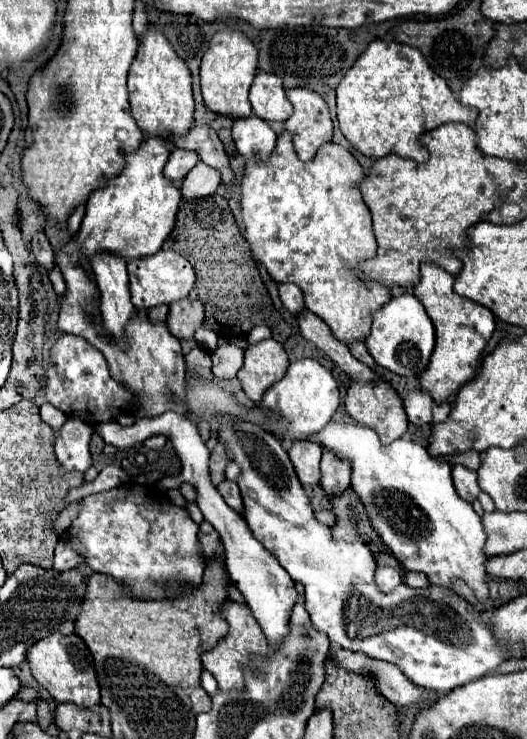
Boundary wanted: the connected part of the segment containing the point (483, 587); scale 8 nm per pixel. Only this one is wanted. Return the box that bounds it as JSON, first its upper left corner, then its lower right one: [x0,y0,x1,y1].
[311,421,489,597]

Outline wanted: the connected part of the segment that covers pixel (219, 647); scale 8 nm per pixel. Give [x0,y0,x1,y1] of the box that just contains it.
[201,601,269,691]

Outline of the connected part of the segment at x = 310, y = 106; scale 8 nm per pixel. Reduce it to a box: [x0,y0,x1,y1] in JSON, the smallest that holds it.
[283,87,333,161]

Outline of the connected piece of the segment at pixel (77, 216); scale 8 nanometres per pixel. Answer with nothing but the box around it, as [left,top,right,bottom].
[67,205,85,234]

